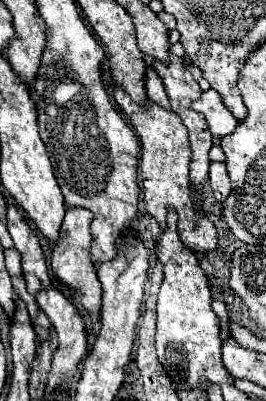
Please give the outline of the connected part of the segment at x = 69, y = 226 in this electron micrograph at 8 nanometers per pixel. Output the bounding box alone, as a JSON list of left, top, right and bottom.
[50,209,102,315]

